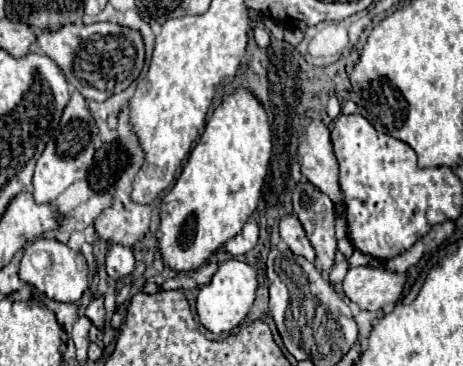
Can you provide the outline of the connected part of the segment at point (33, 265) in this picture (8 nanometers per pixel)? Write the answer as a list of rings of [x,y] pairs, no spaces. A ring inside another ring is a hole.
[[[38,238],[24,250],[24,256],[20,262],[20,278],[26,284],[34,286],[36,290],[44,292],[52,300],[78,302],[82,294],[88,290],[88,264],[80,252],[72,252],[66,244]]]

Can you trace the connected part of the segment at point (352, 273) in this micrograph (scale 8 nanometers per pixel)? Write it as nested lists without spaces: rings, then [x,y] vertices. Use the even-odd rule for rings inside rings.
[[[358,266],[348,270],[342,286],[346,296],[362,310],[382,310],[386,304],[400,300],[406,280],[408,274],[374,266]]]

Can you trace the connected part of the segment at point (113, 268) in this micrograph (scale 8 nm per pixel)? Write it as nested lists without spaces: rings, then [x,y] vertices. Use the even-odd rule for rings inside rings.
[[[110,246],[108,256],[106,256],[106,272],[110,278],[116,282],[128,280],[136,270],[136,260],[130,248],[126,246]]]

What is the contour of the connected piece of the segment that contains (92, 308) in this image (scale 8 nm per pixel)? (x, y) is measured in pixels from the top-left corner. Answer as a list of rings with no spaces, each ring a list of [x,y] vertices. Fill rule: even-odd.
[[[96,296],[96,298],[90,302],[90,306],[88,306],[88,310],[86,310],[86,316],[90,318],[90,322],[92,322],[98,330],[104,330],[106,310],[104,310],[104,304],[102,304],[102,298],[100,298],[100,296]]]

